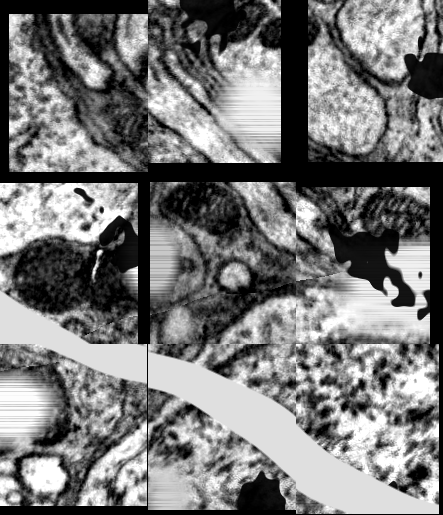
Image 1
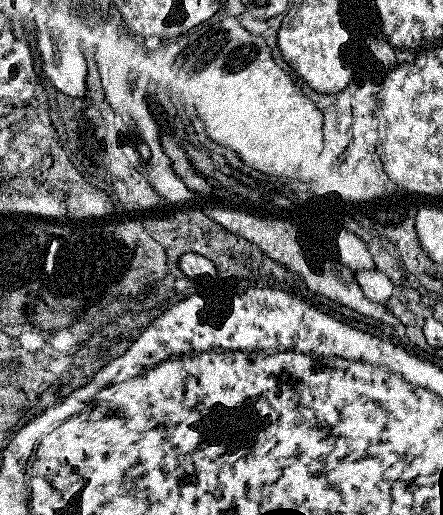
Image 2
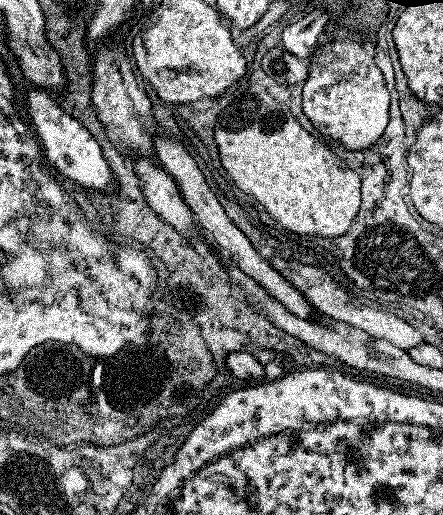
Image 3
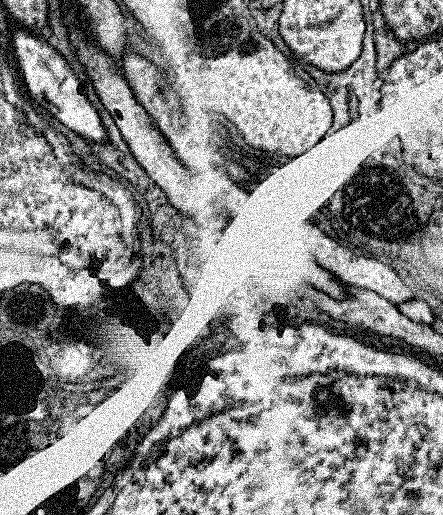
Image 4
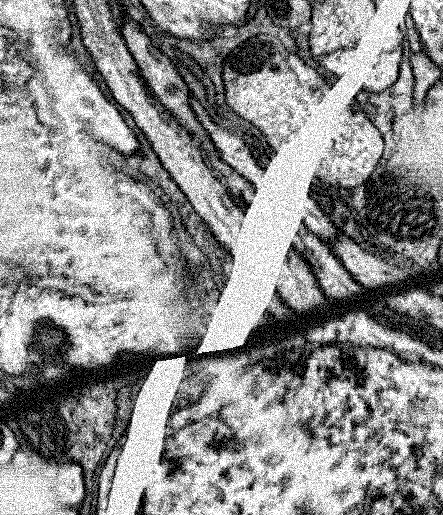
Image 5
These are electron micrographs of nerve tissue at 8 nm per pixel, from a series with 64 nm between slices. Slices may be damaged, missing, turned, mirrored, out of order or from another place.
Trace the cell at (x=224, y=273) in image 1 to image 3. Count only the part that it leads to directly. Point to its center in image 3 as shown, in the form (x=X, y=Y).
(x=243, y=365)

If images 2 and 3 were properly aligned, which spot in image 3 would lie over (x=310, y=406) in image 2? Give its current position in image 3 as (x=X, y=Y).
(x=370, y=473)

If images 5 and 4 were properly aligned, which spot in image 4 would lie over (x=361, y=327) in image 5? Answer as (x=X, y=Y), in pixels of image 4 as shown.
(x=352, y=361)

